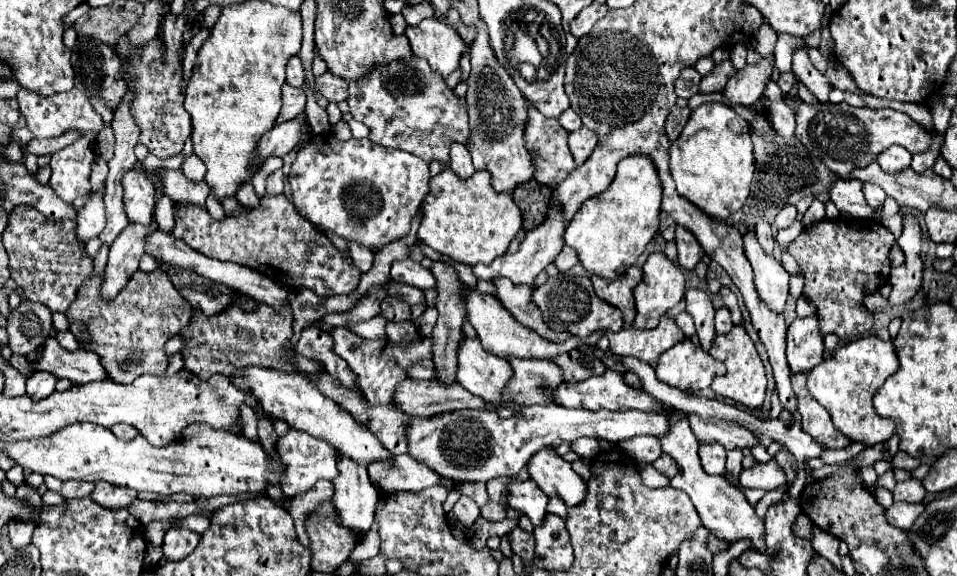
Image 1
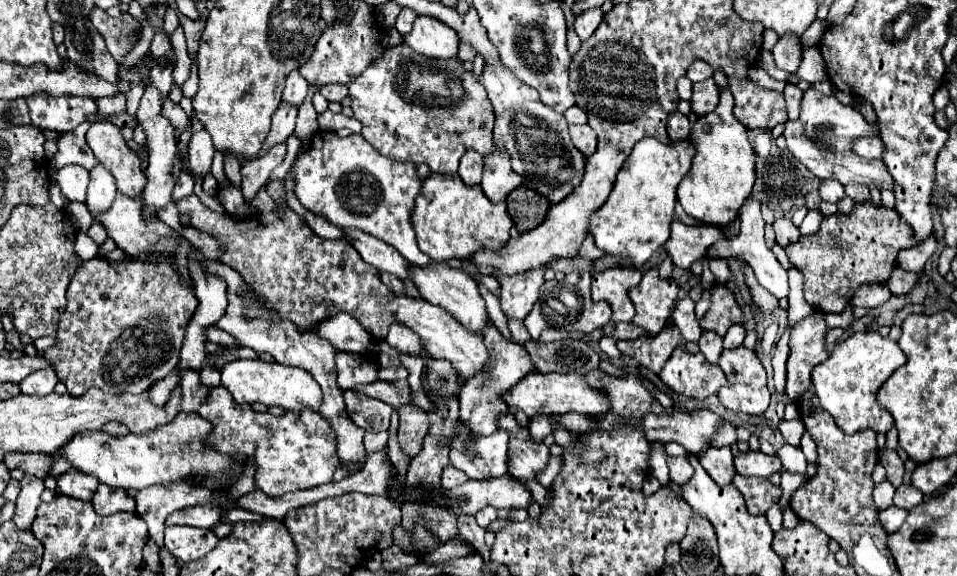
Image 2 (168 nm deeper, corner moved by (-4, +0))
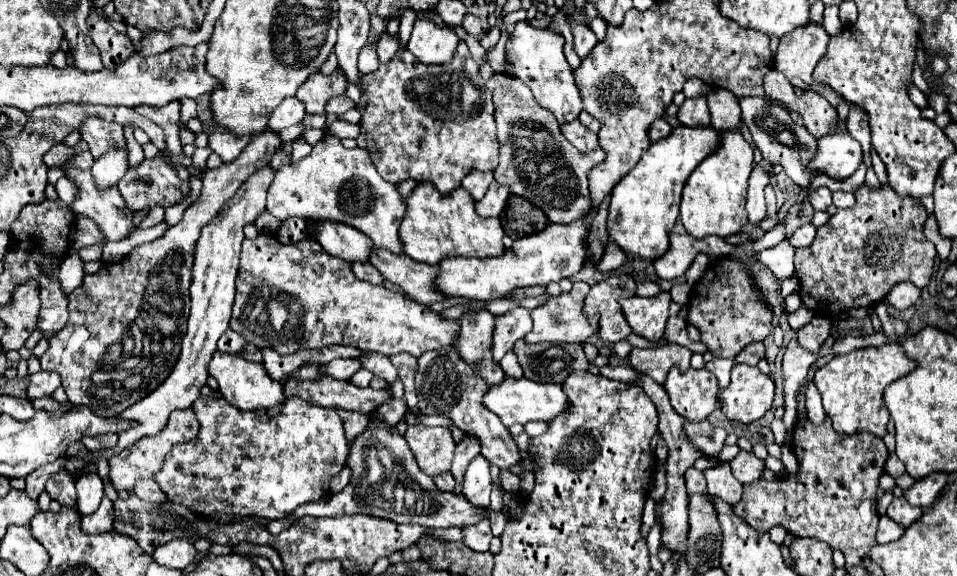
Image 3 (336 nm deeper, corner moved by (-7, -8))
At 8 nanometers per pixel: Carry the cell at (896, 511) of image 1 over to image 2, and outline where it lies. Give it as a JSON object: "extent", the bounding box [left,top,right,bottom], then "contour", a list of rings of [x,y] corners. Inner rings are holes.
{"extent":[880,505,908,533],"contour":[[[896,505],[880,511],[880,523],[884,525],[884,529],[888,533],[896,533],[904,525],[906,517],[908,517],[908,511],[904,511],[904,509],[896,507]]]}

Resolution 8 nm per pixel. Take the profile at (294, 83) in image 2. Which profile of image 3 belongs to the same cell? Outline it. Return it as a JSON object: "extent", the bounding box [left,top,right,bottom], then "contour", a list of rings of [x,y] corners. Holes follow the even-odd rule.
{"extent":[267,97,305,131],"contour":[[[287,97],[279,107],[275,107],[267,125],[269,125],[269,129],[279,131],[283,127],[291,127],[291,125],[301,123],[303,117],[305,117],[303,103],[299,103],[299,99],[295,99],[295,97]]]}

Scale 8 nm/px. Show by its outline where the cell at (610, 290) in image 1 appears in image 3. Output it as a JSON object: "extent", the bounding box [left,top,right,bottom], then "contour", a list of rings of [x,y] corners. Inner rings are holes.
{"extent":[583,273,635,341],"contour":[[[625,273],[611,275],[589,289],[583,313],[587,317],[599,315],[599,337],[603,341],[623,341],[627,335],[631,335],[631,327],[627,327],[627,319],[623,319],[617,303],[621,297],[631,295],[635,295],[635,279]]]}

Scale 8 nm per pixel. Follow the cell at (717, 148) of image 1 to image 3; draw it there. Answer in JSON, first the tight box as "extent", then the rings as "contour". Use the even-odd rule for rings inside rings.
{"extent":[681,133,753,239],"contour":[[[723,133],[721,145],[715,153],[705,157],[697,169],[689,175],[683,187],[681,199],[681,221],[689,235],[703,239],[707,235],[727,237],[739,233],[747,223],[745,197],[747,197],[747,175],[753,167],[753,149],[741,133]]]}

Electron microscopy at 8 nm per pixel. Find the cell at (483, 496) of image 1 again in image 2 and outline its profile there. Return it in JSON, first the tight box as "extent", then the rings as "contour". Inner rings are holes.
{"extent":[442,465,468,489],"contour":[[[448,465],[448,467],[444,469],[444,473],[442,473],[442,487],[444,487],[444,489],[458,487],[458,485],[462,485],[462,483],[466,483],[466,481],[468,481],[468,475],[462,473],[462,471],[458,471],[458,469],[454,469],[452,465]]]}

